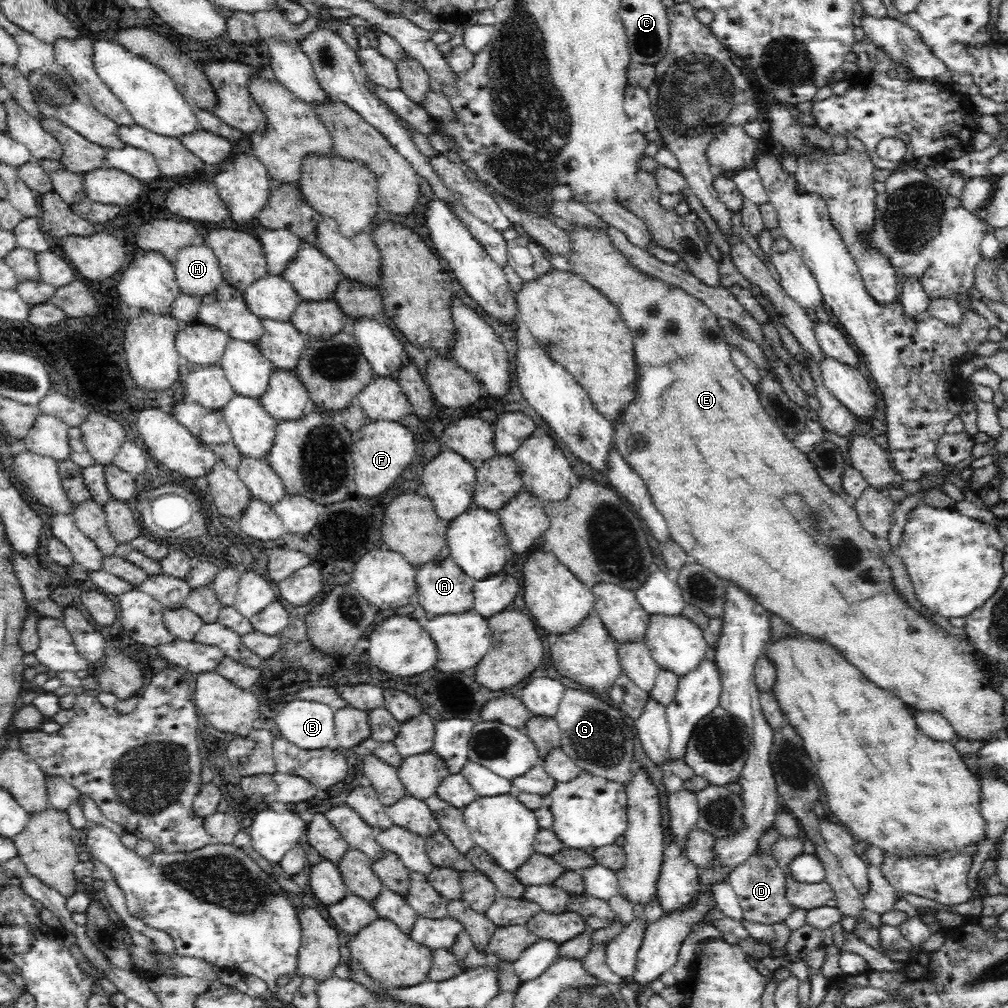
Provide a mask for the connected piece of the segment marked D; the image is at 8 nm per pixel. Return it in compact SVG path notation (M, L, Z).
M757 850L740 866L733 868L728 881L736 893L738 902L743 910L743 918L758 924L774 924L784 922L793 911L790 901L786 898L785 873L777 865L777 859L771 850L767 855L758 855Z

